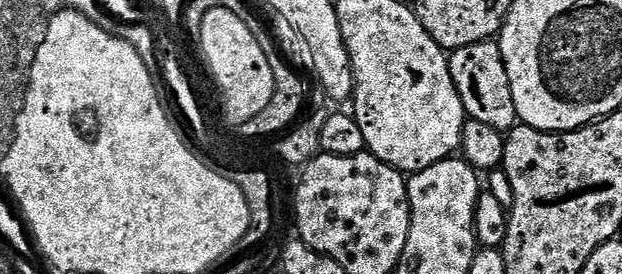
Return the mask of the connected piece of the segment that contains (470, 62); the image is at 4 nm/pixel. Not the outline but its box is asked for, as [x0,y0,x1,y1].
[450,40,517,132]

